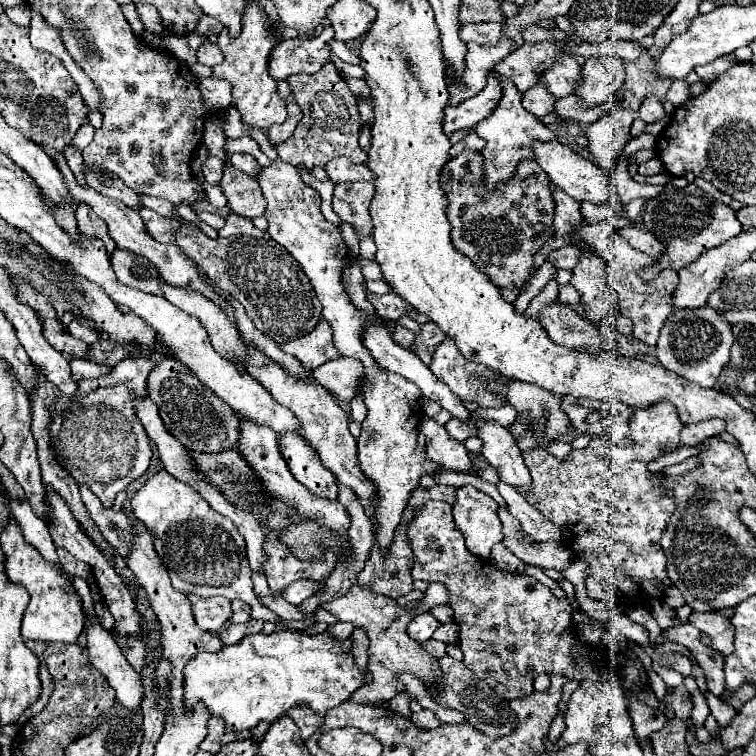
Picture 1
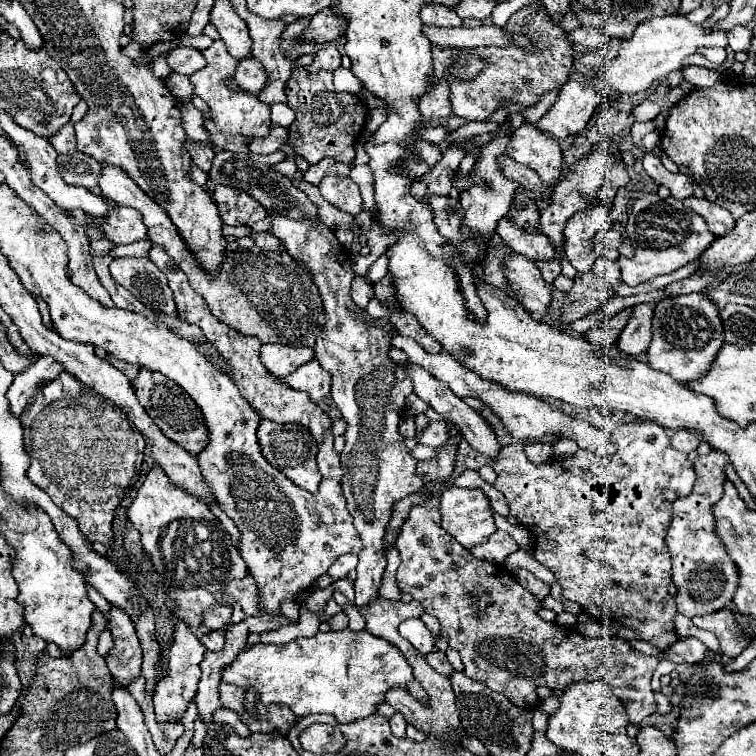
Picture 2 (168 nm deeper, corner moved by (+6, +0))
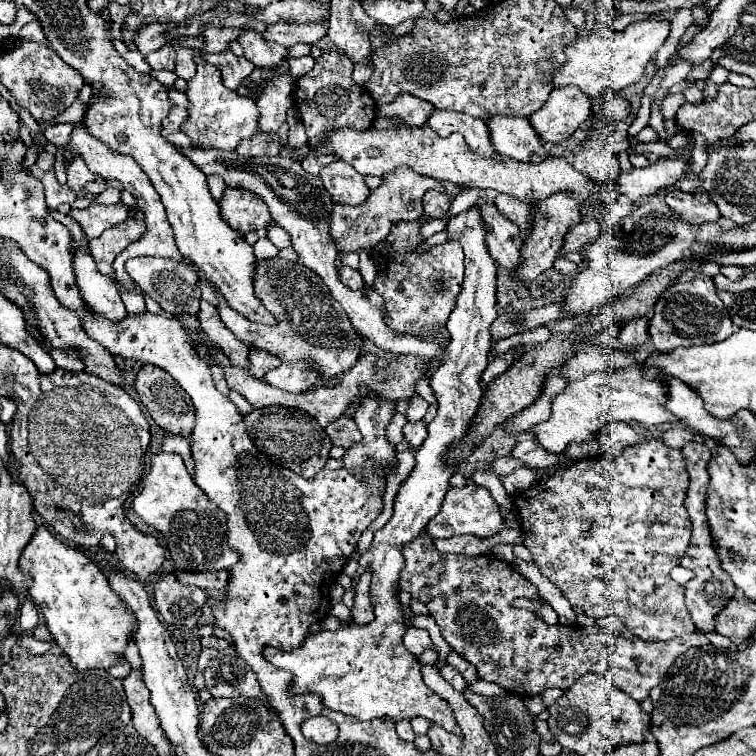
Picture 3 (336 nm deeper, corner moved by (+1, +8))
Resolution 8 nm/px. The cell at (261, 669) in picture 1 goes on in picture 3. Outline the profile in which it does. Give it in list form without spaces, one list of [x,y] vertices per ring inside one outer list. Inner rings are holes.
[[[478,206],[468,208],[466,212],[460,212],[458,216],[448,220],[446,226],[446,234],[448,240],[460,242],[460,246],[464,248],[464,282],[462,282],[462,292],[458,294],[456,300],[456,308],[450,312],[450,318],[446,322],[446,328],[450,332],[450,340],[446,344],[446,360],[440,364],[440,368],[432,374],[430,378],[430,386],[436,394],[438,400],[438,414],[436,418],[428,424],[428,438],[424,440],[424,444],[418,448],[416,452],[416,466],[410,472],[410,476],[400,484],[400,490],[394,498],[394,516],[388,520],[388,524],[376,532],[374,542],[370,546],[370,550],[360,556],[360,562],[364,562],[366,566],[372,568],[371,579],[371,598],[374,604],[374,622],[364,624],[364,626],[356,626],[356,624],[348,624],[348,626],[340,626],[338,630],[320,630],[316,634],[306,636],[306,640],[294,648],[294,650],[278,650],[272,646],[264,646],[262,656],[272,662],[276,668],[284,668],[292,674],[292,684],[290,684],[290,694],[320,694],[322,696],[322,704],[330,710],[338,710],[346,716],[358,718],[358,720],[372,720],[372,718],[394,718],[394,720],[410,720],[414,716],[424,716],[430,722],[440,724],[442,728],[446,728],[452,734],[460,734],[460,728],[456,724],[456,718],[448,706],[448,702],[444,698],[440,698],[438,694],[434,694],[424,682],[422,682],[422,674],[420,674],[420,664],[414,656],[408,654],[406,646],[402,644],[402,636],[406,632],[404,626],[404,618],[400,612],[400,604],[396,598],[398,592],[398,578],[400,578],[400,570],[404,568],[404,556],[402,556],[402,548],[406,542],[414,540],[420,530],[428,524],[428,520],[432,516],[438,514],[444,496],[450,488],[450,476],[454,474],[456,466],[446,462],[446,450],[450,450],[450,446],[454,446],[454,442],[460,442],[466,434],[468,428],[472,424],[472,418],[482,402],[482,386],[480,386],[480,376],[488,366],[488,352],[492,346],[492,336],[490,336],[490,324],[498,318],[496,312],[496,262],[492,260],[488,246],[486,246],[486,226],[482,226],[482,212],[478,210]]]

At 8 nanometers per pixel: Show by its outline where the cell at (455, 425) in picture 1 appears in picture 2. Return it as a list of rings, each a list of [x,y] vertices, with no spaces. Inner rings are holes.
[[[443,420],[441,422],[429,422],[423,432],[417,432],[415,434],[415,440],[419,444],[433,446],[433,448],[443,446],[445,444],[445,438],[447,438],[447,426],[445,426]]]

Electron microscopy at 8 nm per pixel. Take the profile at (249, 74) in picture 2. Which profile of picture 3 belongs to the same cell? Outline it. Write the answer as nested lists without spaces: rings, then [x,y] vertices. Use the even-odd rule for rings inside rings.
[[[224,50],[222,54],[208,54],[206,60],[222,70],[222,82],[230,90],[238,90],[240,84],[244,84],[244,80],[250,78],[250,74],[256,70],[250,60],[238,58],[230,50]]]

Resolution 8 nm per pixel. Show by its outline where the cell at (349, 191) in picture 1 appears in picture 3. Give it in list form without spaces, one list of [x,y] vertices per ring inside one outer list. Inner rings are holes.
[[[336,160],[324,166],[320,178],[324,188],[330,192],[332,202],[338,202],[338,204],[360,206],[370,194],[370,188],[366,186],[364,176],[358,174],[352,166],[346,166],[346,162],[342,160]]]

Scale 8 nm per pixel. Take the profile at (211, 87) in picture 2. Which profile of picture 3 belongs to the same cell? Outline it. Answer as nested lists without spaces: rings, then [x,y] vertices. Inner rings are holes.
[[[206,54],[196,56],[196,76],[188,80],[186,96],[192,106],[188,108],[190,118],[184,122],[182,132],[186,132],[200,148],[236,150],[242,138],[250,138],[260,132],[258,106],[254,98],[244,98],[234,90],[226,90],[226,86],[222,86],[220,70],[214,64],[206,62]]]

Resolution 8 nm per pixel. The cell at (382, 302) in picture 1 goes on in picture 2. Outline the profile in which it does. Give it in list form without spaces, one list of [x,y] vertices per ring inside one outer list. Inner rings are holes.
[[[355,276],[353,282],[351,282],[351,298],[353,298],[353,302],[359,308],[365,308],[369,304],[371,296],[373,296],[373,288],[361,276]]]

